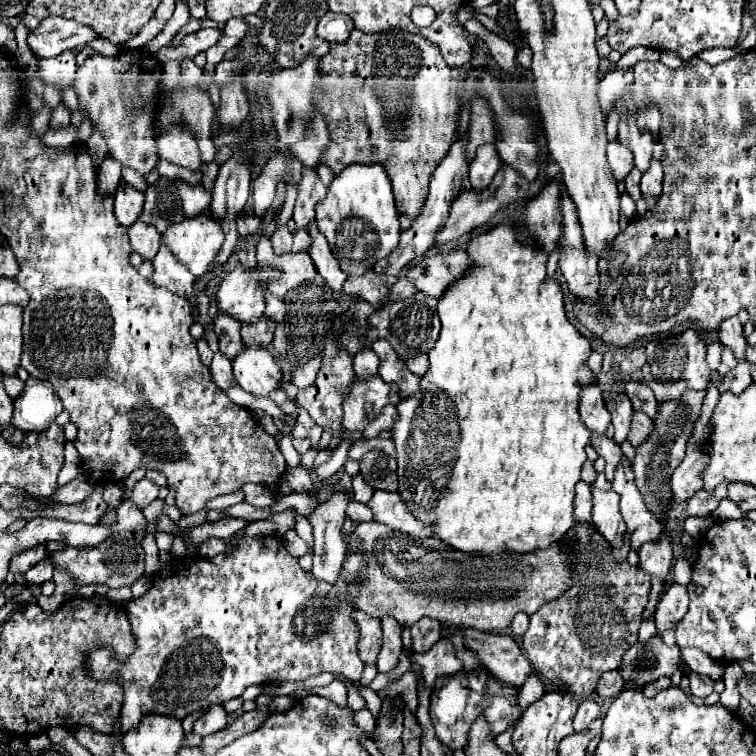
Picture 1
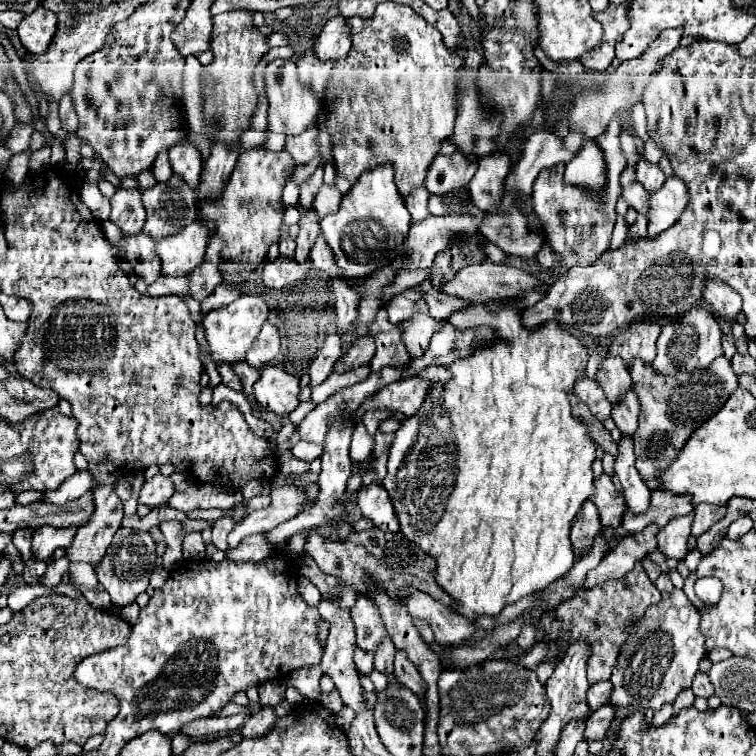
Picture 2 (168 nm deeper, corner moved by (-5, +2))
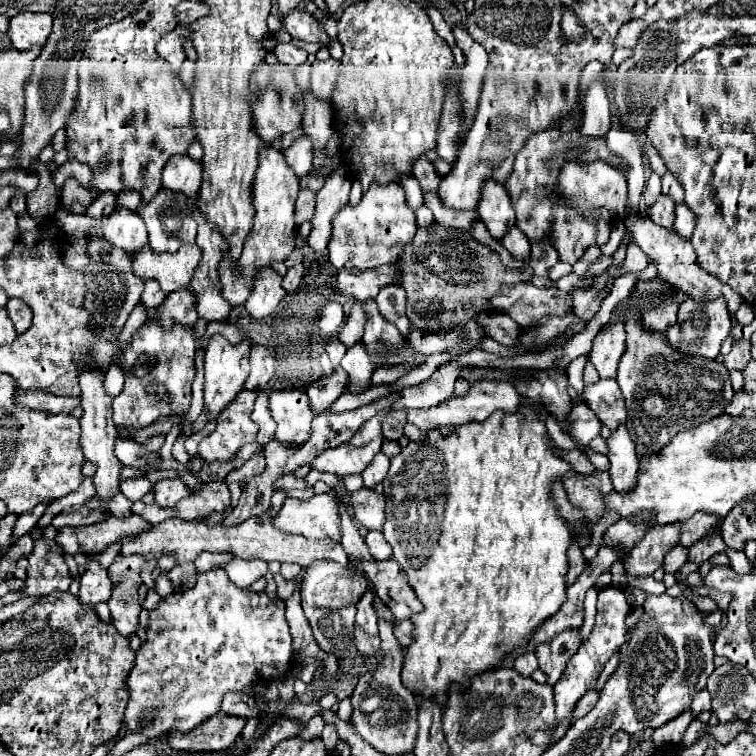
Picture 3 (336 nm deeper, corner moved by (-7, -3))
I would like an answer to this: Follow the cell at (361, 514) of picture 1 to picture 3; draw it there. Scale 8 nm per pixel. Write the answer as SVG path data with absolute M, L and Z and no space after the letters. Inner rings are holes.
M369 531L367 537L365 537L365 543L369 545L369 553L375 559L391 559L393 557L391 545L385 541L385 537L383 537L381 531Z

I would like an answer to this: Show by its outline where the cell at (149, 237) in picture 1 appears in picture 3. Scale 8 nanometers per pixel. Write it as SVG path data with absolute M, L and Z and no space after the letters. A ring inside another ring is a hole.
M145 281L145 291L141 295L141 305L145 305L147 309L159 307L165 301L165 293L161 293L157 281Z

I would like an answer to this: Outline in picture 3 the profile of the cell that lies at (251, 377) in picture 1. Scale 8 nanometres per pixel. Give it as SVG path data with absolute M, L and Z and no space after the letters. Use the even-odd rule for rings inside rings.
M273 391L269 409L277 421L275 439L281 445L295 449L309 441L313 413L309 413L309 401L305 401L303 391Z

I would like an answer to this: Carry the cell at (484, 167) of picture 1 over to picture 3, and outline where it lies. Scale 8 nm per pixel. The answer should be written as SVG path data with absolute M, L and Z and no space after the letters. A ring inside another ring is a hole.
M489 181L483 187L483 195L477 207L483 223L487 225L493 239L501 239L515 225L515 211L501 183Z

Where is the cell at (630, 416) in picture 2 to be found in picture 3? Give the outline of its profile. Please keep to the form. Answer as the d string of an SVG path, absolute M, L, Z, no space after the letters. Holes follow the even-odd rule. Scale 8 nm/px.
M601 379L593 385L587 385L581 393L581 401L609 429L617 429L617 425L625 423L625 417L627 417L625 399L615 379Z

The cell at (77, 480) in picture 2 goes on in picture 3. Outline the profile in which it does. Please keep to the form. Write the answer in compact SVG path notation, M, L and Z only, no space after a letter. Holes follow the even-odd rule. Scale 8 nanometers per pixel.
M41 503L41 505L37 505L37 509L33 509L33 513L25 513L25 517L19 517L19 519L17 519L17 523L15 523L15 527L13 527L13 535L11 535L13 545L15 545L25 533L29 533L29 531L37 525L37 521L39 521L41 515L45 513L45 509L47 509L47 503Z

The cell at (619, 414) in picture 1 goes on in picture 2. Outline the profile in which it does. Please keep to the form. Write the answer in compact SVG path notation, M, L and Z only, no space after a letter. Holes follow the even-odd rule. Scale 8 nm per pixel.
M619 356L603 358L603 364L597 374L597 382L605 390L605 396L611 404L619 404L627 394L627 390L631 388L629 370Z

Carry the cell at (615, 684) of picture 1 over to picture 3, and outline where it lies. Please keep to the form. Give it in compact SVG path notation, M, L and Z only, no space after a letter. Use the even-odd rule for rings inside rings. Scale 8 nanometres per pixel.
M591 689L589 693L585 693L585 697L581 697L581 699L577 701L575 709L573 709L573 719L581 719L581 717L585 717L585 715L595 707L597 697L599 697L599 693L593 691L593 689Z

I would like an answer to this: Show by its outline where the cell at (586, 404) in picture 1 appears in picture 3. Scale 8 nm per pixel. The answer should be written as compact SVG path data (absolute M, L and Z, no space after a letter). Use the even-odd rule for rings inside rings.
M577 403L567 415L567 433L579 443L581 449L587 449L589 441L597 437L599 431L601 431L601 421L593 417L589 407Z

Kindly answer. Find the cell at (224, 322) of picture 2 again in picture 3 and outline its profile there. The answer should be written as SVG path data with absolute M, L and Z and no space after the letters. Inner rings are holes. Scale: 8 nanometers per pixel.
M211 337L209 347L205 351L205 385L203 385L203 401L207 407L207 417L217 419L221 411L235 401L237 393L243 389L243 383L249 375L249 351L251 345L229 345L223 337Z

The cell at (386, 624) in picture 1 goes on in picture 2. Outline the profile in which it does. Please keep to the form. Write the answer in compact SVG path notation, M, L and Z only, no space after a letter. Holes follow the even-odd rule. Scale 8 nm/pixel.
M397 650L395 654L395 676L403 686L413 690L417 696L423 696L423 680L403 650Z

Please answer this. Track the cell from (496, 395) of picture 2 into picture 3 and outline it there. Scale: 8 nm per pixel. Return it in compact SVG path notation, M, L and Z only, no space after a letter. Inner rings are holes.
M525 399L519 413L515 413L515 415L497 411L497 413L489 415L483 423L469 423L469 425L455 427L455 431L447 437L443 437L435 429L429 431L429 439L425 443L409 443L407 447L401 449L401 453L397 457L391 459L391 469L387 473L387 479L383 481L383 495L387 501L387 507L385 507L387 521L383 525L383 535L389 541L389 545L393 547L393 559L401 565L401 569L403 569L401 573L407 577L417 599L425 605L425 609L421 613L415 613L411 617L415 629L413 629L413 641L407 647L407 655L403 661L401 681L413 695L433 699L441 707L447 705L451 683L457 683L461 689L467 689L469 681L473 677L483 675L485 671L499 669L501 663L509 655L527 647L533 631L539 625L543 625L549 617L553 617L559 611L561 603L565 601L565 569L569 569L567 549L571 545L571 537L569 537L569 529L565 529L565 523L557 517L557 507L553 505L553 501L549 497L549 485L553 481L559 481L565 473L573 475L575 471L561 457L557 457L551 449L553 443L545 429L547 411L543 409L543 405L535 403L541 407L541 413L537 413L537 409L531 409L529 403L531 401Z

